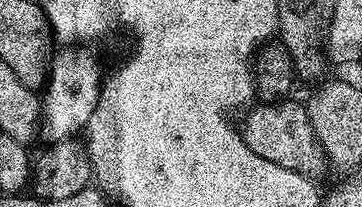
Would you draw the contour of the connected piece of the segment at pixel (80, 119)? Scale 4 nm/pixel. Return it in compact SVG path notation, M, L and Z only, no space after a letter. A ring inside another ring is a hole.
M63 47L51 58L49 76L41 93L41 137L42 140L45 139L44 142L54 143L78 138L86 130L89 119L97 107L101 73L99 77L99 65L95 62L94 55L86 53L83 49L86 48Z

